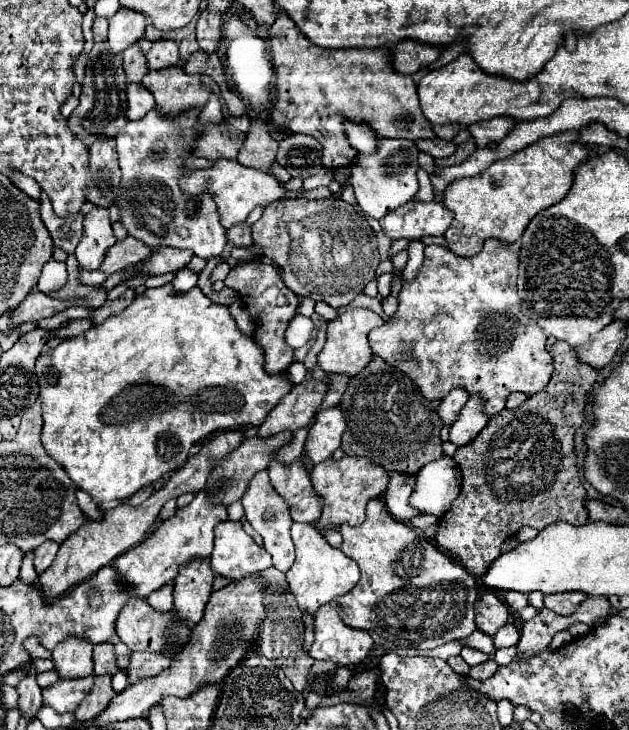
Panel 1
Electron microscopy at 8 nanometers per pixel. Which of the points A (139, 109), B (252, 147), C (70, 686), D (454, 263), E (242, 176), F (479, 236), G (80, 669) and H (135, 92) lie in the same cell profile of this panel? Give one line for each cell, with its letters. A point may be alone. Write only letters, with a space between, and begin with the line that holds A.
A H
B
C
D
E
F
G

